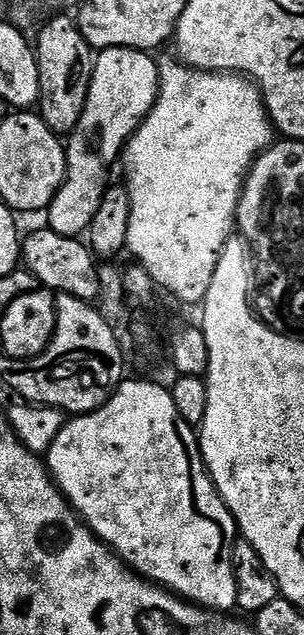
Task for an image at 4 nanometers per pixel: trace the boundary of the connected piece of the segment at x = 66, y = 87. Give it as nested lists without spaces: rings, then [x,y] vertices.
[[[69,16],[48,19],[40,27],[35,53],[38,62],[41,119],[59,136],[68,136],[83,115],[89,81],[92,79],[94,51],[83,40],[76,21]]]

